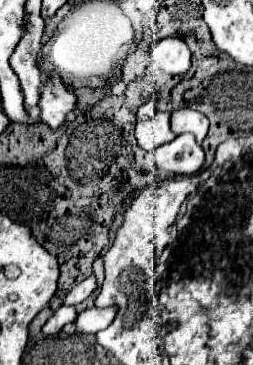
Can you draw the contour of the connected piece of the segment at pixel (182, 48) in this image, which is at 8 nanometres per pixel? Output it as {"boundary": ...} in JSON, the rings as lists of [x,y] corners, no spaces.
{"boundary":[[[163,38],[151,44],[151,56],[169,74],[185,74],[191,66],[191,52],[181,38]]]}

